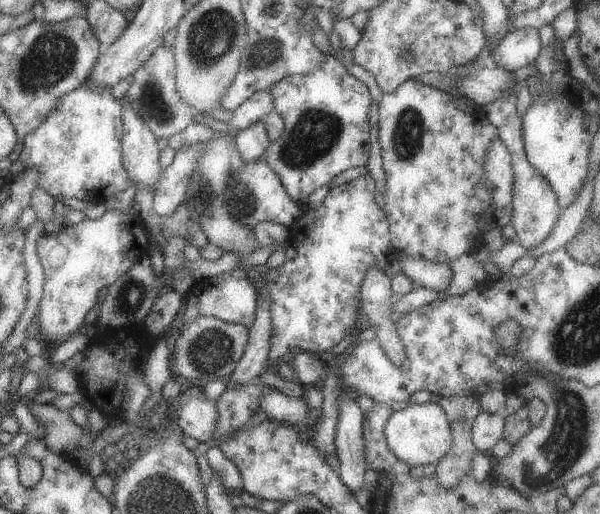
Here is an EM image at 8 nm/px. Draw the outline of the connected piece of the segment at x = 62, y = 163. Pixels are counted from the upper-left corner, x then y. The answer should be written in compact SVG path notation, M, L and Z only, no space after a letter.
M88 78L74 91L64 94L56 109L23 139L18 160L25 167L35 167L39 172L38 187L55 200L77 198L77 200L106 198L132 186L130 178L122 165L122 108L110 93L110 89L97 89L90 84Z

